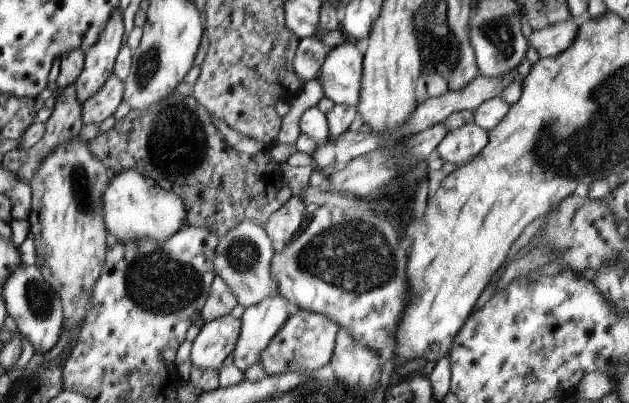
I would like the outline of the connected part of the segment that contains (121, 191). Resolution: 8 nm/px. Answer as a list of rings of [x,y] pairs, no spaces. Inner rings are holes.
[[[131,166],[117,174],[111,174],[104,191],[103,217],[106,230],[117,237],[117,241],[136,241],[141,238],[165,241],[186,222],[184,203],[172,191],[165,191],[156,181],[145,177]]]

